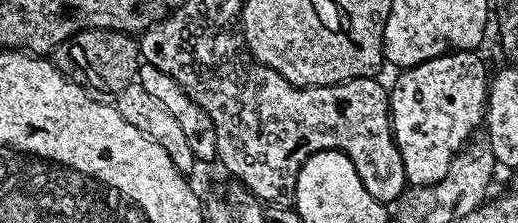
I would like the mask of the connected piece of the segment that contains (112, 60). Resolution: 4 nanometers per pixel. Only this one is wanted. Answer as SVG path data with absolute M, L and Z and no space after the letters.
M87 28L55 47L53 63L68 80L95 94L125 90L136 79L141 63L139 46L134 35L104 28Z

